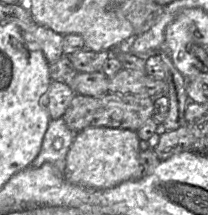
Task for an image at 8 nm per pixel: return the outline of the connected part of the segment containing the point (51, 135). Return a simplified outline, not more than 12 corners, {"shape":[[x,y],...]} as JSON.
{"shape":[[50,119],[39,154],[28,167],[51,163],[64,174],[76,134]]}

